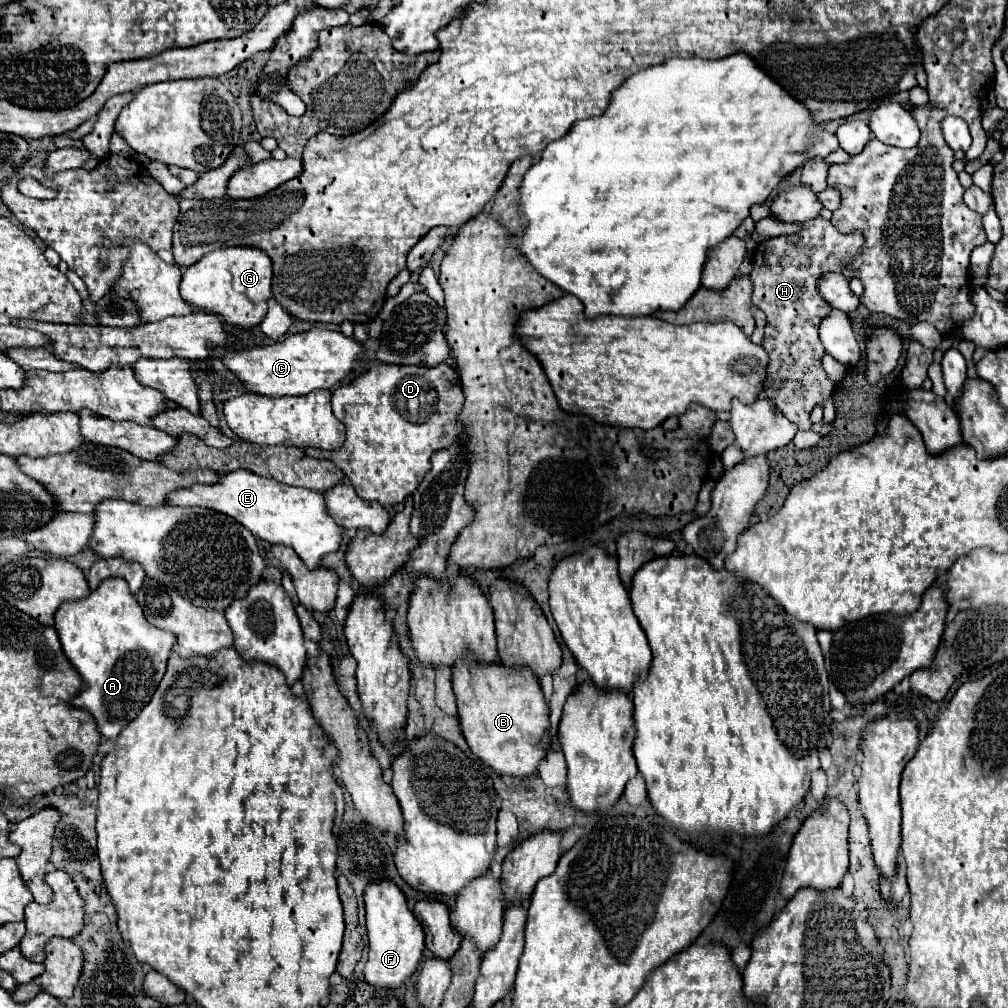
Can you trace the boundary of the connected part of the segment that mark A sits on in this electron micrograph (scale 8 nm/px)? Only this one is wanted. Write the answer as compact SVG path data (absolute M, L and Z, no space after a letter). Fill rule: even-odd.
M108 577L84 599L62 603L54 619L62 649L86 683L86 689L80 691L72 703L94 715L102 737L116 739L138 715L142 705L150 701L164 677L166 661L176 641L174 635L146 621L128 583L120 577ZM142 663L150 663L152 669L144 671Z

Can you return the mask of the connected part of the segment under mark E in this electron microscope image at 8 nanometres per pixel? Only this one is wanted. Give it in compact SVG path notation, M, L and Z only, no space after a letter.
M244 469L224 473L212 485L192 485L184 489L180 487L176 489L176 493L170 493L166 505L206 507L230 515L238 523L242 523L254 537L268 543L284 543L292 547L308 569L316 569L326 553L336 551L342 543L344 533L344 529L338 527L332 517L328 517L322 493L308 491L304 487L284 485Z

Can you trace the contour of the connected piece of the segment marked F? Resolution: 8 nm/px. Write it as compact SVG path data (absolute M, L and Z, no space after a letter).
M392 881L368 883L364 889L364 907L366 907L366 929L368 929L368 961L364 967L366 981L376 987L398 987L402 985L418 967L424 951L424 929L414 913L408 909L406 897L400 887Z

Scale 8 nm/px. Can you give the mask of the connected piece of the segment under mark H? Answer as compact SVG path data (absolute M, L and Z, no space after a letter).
M816 217L804 223L804 229L794 235L780 235L766 239L754 251L752 281L752 303L766 313L766 333L762 347L768 351L768 367L764 393L774 405L788 417L798 429L812 429L810 413L814 407L822 407L830 397L834 383L822 369L824 347L818 339L818 325L828 313L828 303L819 294L818 279L828 271L842 271L864 243L860 233L842 235L830 221Z

